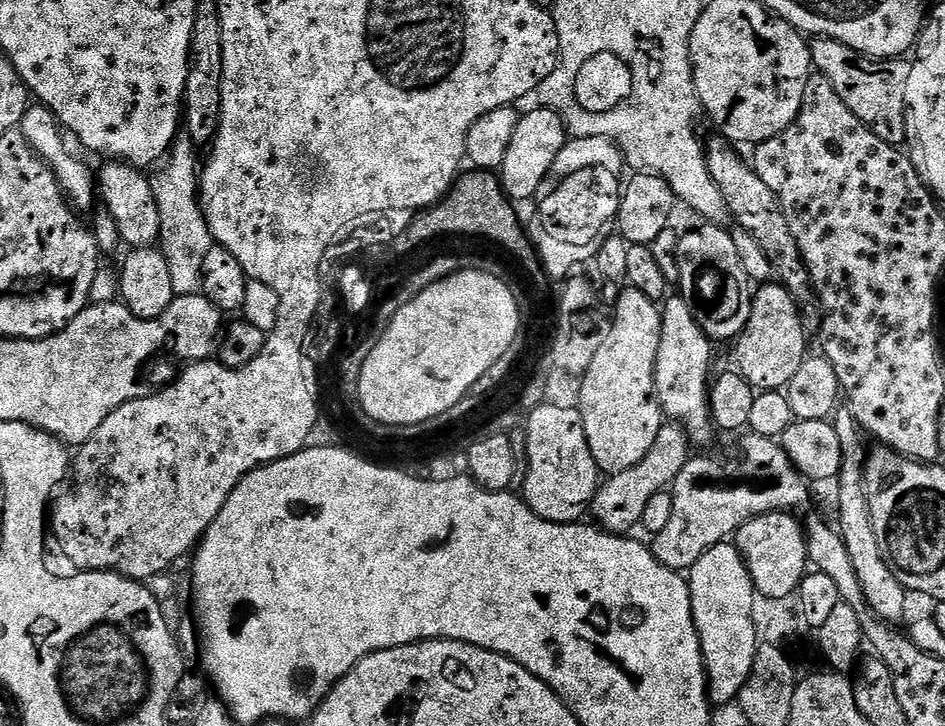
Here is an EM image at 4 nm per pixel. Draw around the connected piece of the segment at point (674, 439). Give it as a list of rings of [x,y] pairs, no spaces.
[[[666,422],[658,430],[658,438],[654,446],[638,466],[630,466],[630,470],[622,470],[622,474],[608,476],[596,490],[592,499],[591,515],[599,527],[613,534],[631,533],[632,527],[640,524],[642,514],[654,494],[671,489],[672,483],[682,474],[682,466],[692,459],[694,445],[688,438],[687,432],[675,422]]]

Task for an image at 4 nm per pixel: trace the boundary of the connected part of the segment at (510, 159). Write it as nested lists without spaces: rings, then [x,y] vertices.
[[[541,106],[536,110],[521,115],[518,126],[514,126],[514,138],[510,138],[510,146],[506,150],[506,158],[502,158],[502,166],[498,169],[500,185],[513,202],[528,200],[537,195],[544,179],[550,174],[550,166],[554,166],[554,158],[563,150],[570,139],[570,133],[564,119],[554,110]]]

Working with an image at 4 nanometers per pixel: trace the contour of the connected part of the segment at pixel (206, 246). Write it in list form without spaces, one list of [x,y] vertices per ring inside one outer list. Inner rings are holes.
[[[181,127],[166,163],[159,169],[161,172],[151,177],[154,198],[161,211],[158,244],[168,259],[176,296],[195,296],[201,291],[202,270],[206,266],[206,257],[214,247],[212,231],[204,217],[204,207],[200,205],[202,160],[196,157],[197,148],[198,145],[190,138],[190,130]]]

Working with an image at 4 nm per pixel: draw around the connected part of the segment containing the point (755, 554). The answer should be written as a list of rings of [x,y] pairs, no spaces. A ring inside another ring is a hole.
[[[791,511],[768,512],[746,522],[734,537],[734,543],[750,570],[757,593],[766,598],[784,599],[797,595],[800,583],[810,568],[808,538],[804,535],[803,523],[792,516],[795,515]]]

